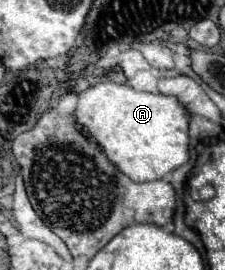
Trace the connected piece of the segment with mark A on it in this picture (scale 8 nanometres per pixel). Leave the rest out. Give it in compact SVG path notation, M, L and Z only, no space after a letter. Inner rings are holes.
M103 81L81 93L75 119L97 141L109 161L137 183L163 179L189 161L191 111L173 95L147 93L127 83Z

